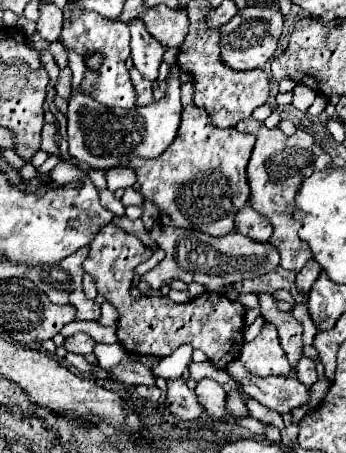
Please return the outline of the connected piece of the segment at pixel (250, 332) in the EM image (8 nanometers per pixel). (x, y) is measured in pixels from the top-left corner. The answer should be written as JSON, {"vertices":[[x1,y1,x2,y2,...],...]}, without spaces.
{"vertices":[[259,316,251,325,245,326,243,330,244,341,253,341,256,336,258,336,258,334,261,332,264,323,264,318,262,316]]}

